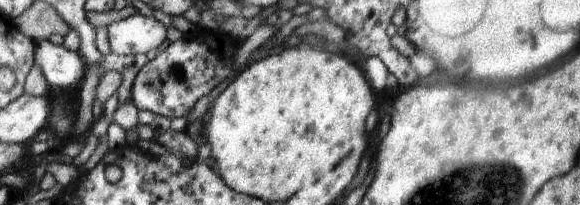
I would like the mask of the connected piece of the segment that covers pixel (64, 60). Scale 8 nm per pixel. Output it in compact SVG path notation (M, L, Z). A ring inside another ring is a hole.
M35 40L35 61L38 61L49 87L73 89L84 79L86 63L78 52L56 46L47 40Z

